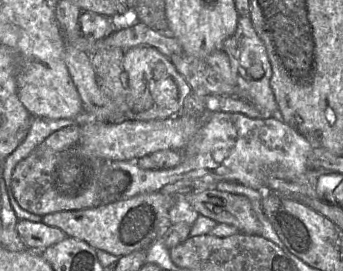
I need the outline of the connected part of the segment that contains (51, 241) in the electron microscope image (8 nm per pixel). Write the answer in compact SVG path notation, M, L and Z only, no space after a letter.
M18 219L16 230L27 250L39 252L40 254L47 247L59 243L68 237L64 231L57 227L28 220Z

